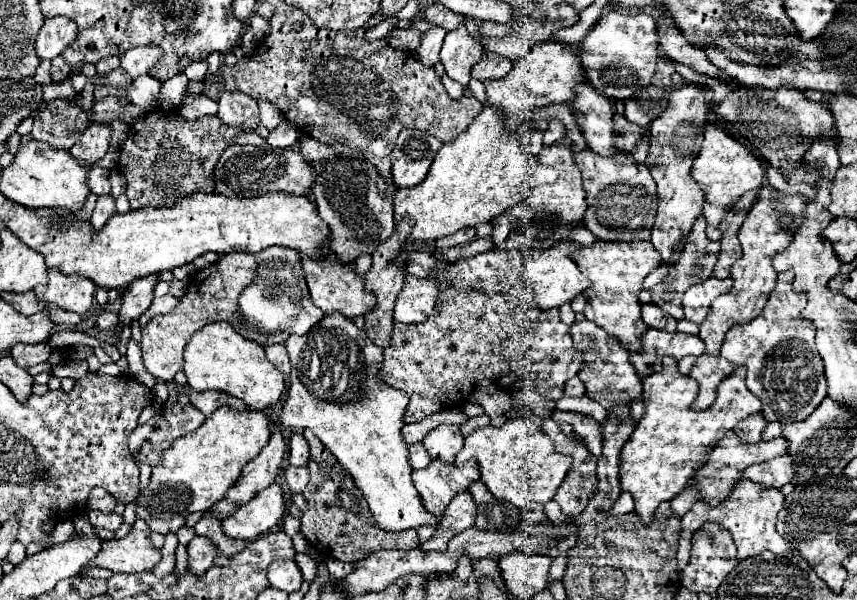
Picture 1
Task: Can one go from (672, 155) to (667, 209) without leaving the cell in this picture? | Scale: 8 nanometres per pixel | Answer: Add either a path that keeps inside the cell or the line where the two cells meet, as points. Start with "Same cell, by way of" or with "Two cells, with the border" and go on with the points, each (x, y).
Same cell, by way of (678, 199)

